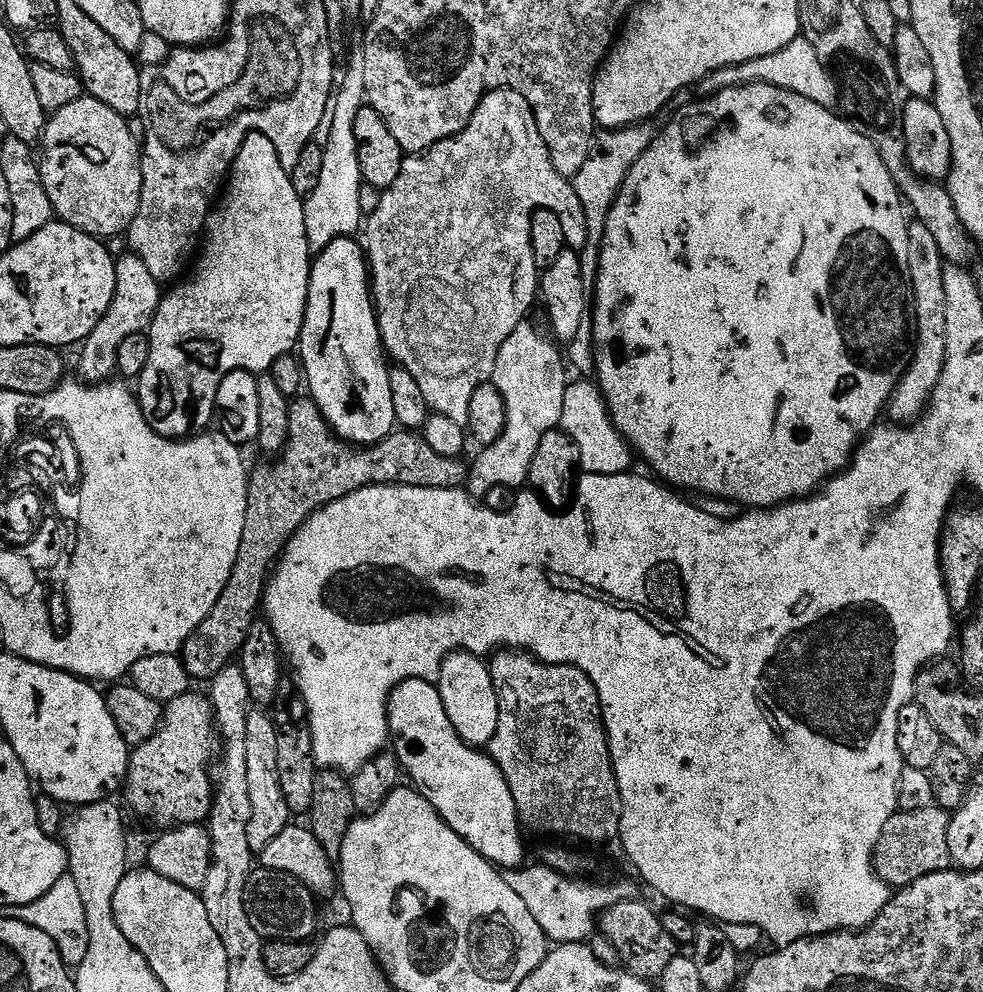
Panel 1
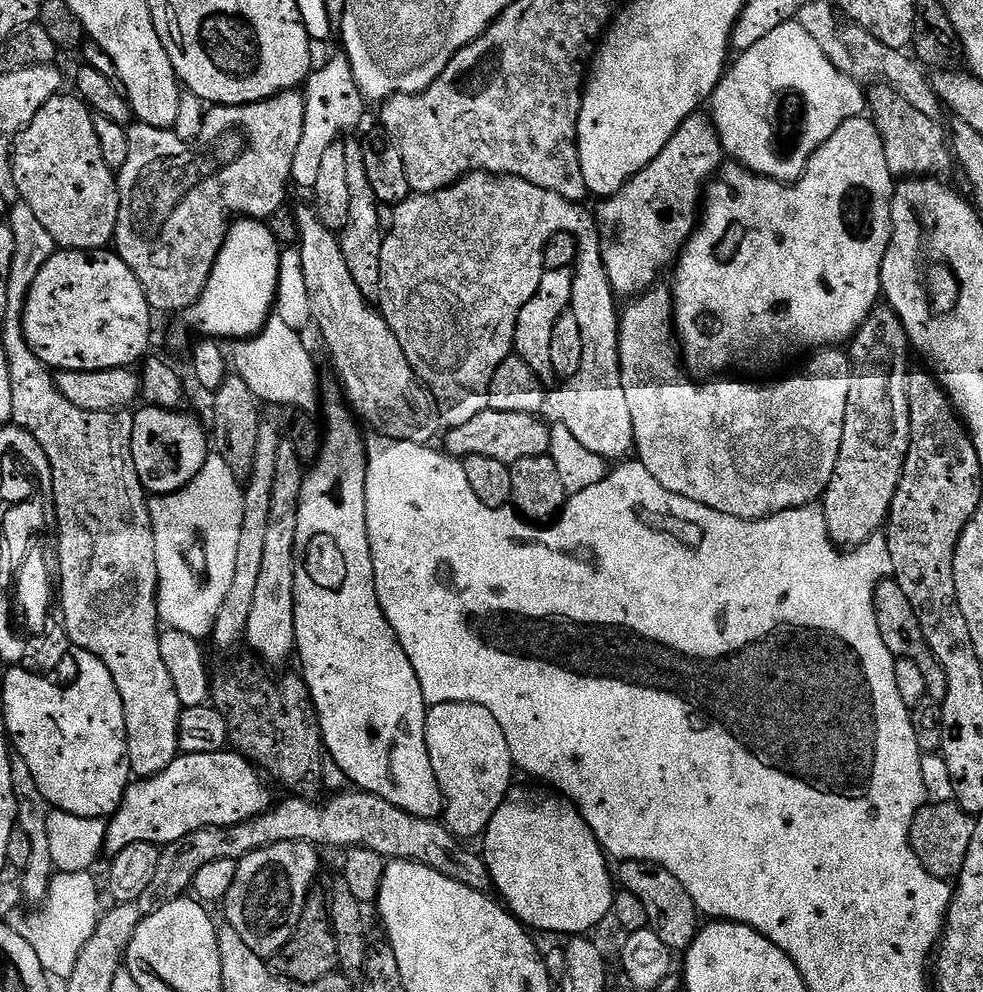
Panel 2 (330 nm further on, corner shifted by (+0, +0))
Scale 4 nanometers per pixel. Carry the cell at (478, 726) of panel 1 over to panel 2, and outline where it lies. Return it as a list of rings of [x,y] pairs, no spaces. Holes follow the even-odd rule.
[[[470,702],[433,704],[426,718],[426,750],[444,795],[443,823],[461,841],[483,837],[494,810],[504,804],[508,789],[514,784],[512,755],[502,726],[498,726],[486,706]]]

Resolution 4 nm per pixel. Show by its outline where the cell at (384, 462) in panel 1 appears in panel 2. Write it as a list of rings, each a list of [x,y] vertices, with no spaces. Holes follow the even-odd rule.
[[[488,407],[485,412],[478,414],[463,426],[447,429],[443,433],[445,436],[442,448],[449,456],[465,458],[478,455],[479,457],[494,458],[497,462],[511,466],[522,458],[549,455],[551,427],[547,423],[544,425],[542,421],[540,416],[506,414],[505,412],[495,412],[493,408]]]

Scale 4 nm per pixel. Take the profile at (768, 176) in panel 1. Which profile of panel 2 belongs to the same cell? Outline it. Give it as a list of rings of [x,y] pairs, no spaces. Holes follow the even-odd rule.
[[[864,114],[842,122],[842,126],[838,126],[838,130],[834,130],[828,141],[808,159],[803,176],[791,186],[778,180],[770,180],[766,176],[758,176],[743,164],[725,163],[704,190],[696,231],[688,239],[688,245],[679,252],[674,264],[676,277],[670,280],[674,335],[678,341],[683,367],[693,377],[712,378],[723,373],[720,372],[723,368],[736,368],[739,364],[744,368],[760,368],[763,364],[776,364],[783,356],[792,356],[795,352],[808,354],[813,350],[843,345],[843,340],[844,343],[851,341],[872,309],[882,300],[882,258],[886,258],[886,250],[892,241],[893,191],[894,177],[890,166],[886,166],[886,150],[882,146],[882,138],[876,125]]]

